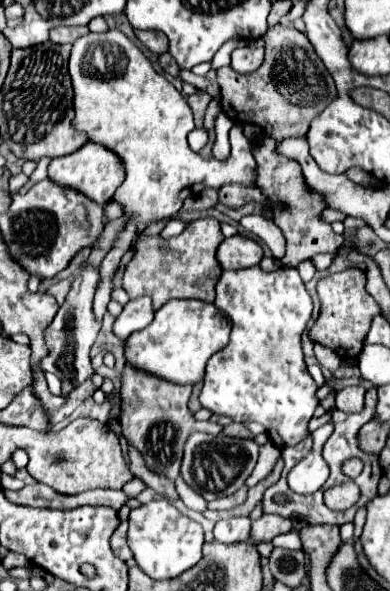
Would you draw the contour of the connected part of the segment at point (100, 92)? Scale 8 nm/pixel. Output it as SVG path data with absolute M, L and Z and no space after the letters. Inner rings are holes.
M107 30L103 34L89 32L87 36L81 36L71 50L69 74L73 82L75 110L71 126L85 132L91 142L103 144L107 150L117 154L125 168L125 180L117 188L113 200L123 206L127 224L117 234L113 248L101 262L101 284L93 300L95 320L101 322L111 300L113 274L121 256L131 248L137 222L153 222L177 214L195 184L205 182L205 188L215 190L225 184L255 188L257 162L253 158L253 142L245 138L237 124L229 132L229 158L223 162L201 160L201 156L187 144L187 134L195 126L191 106L165 76L153 70L143 52L119 30Z

